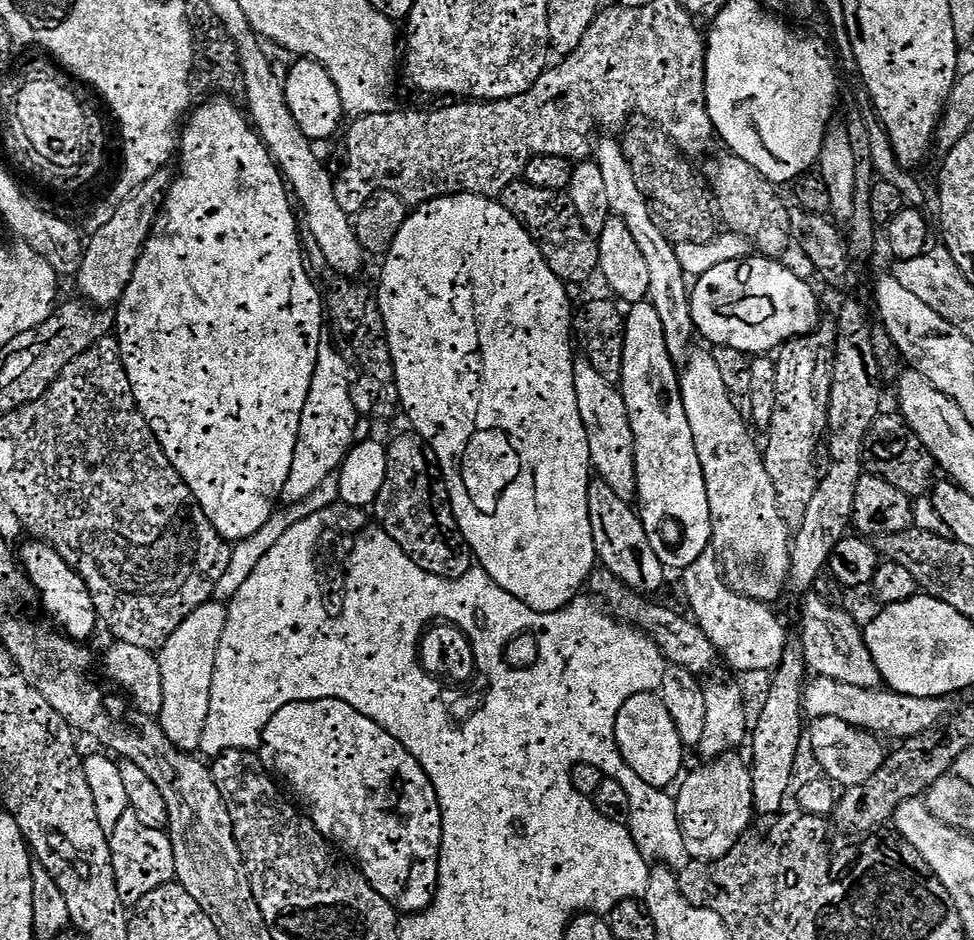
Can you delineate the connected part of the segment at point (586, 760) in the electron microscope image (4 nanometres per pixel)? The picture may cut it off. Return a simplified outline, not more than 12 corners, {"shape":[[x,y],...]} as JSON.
{"shape":[[616,728],[580,744],[580,763],[618,782],[644,859],[683,871],[693,859],[675,797],[626,764]]}

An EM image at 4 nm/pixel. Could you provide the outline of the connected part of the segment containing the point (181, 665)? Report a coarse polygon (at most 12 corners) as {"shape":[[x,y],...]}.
{"shape":[[198,606],[159,649],[161,732],[200,752],[228,609]]}

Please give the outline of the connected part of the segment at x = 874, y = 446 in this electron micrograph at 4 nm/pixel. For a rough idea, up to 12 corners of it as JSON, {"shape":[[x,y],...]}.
{"shape":[[899,414],[877,416],[860,454],[865,473],[927,497],[936,460]]}

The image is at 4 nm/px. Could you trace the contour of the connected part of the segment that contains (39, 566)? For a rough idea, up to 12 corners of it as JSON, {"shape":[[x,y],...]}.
{"shape":[[43,542],[18,552],[39,603],[69,640],[98,628],[83,578]]}

